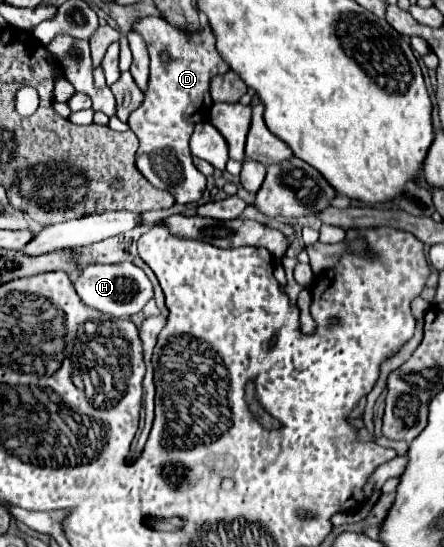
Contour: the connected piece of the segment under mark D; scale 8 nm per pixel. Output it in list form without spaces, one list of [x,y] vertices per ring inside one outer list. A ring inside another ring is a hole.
[[[143,17],[135,23],[135,29],[143,35],[151,57],[151,81],[145,91],[145,99],[141,107],[130,114],[127,122],[139,137],[137,169],[151,185],[169,191],[177,203],[193,203],[201,199],[205,191],[205,177],[193,167],[189,137],[195,123],[207,121],[213,105],[209,95],[211,79],[227,73],[229,65],[219,57],[215,37],[209,37],[203,31],[193,37],[185,37],[159,17]],[[165,53],[169,55],[167,63],[163,61]]]

